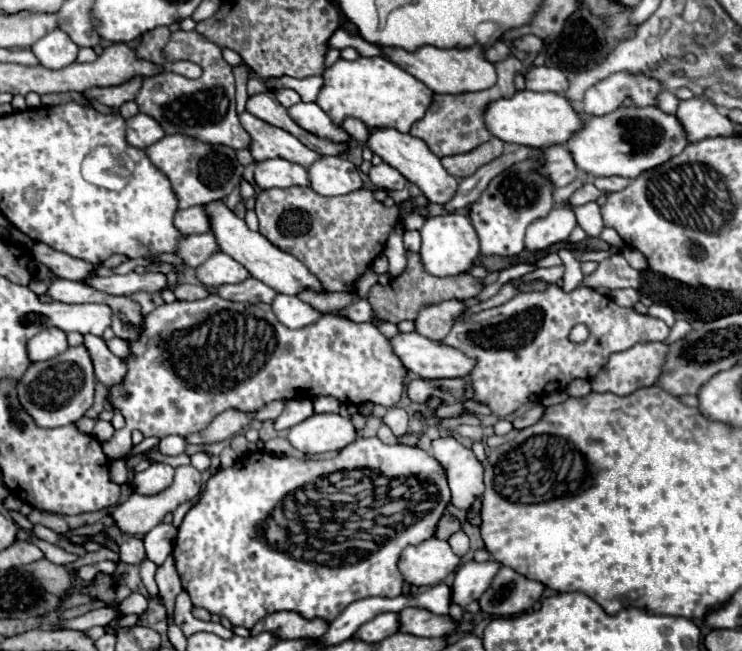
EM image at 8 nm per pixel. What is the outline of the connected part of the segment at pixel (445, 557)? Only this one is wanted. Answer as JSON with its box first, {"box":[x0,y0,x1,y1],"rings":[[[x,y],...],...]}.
{"box":[398,537,460,585],"rings":[[[430,537],[420,545],[402,551],[398,569],[412,585],[438,585],[460,565],[460,557],[450,549],[448,541]]]}

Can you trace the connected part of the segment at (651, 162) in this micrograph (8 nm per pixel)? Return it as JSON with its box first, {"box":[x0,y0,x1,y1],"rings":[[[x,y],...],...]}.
{"box":[566,107,686,179],"rings":[[[618,107],[612,113],[606,115],[584,115],[582,119],[582,127],[566,141],[566,149],[570,151],[576,167],[580,171],[584,171],[586,175],[592,177],[612,177],[612,175],[620,175],[620,177],[628,177],[634,179],[638,177],[642,171],[648,171],[656,165],[666,163],[666,159],[672,159],[674,155],[680,155],[686,147],[686,135],[678,123],[678,119],[674,115],[666,115],[662,113],[658,107]]]}

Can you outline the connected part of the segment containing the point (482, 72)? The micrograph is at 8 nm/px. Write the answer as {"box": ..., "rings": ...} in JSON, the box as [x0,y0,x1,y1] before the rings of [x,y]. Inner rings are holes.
{"box":[380,45,496,95],"rings":[[[432,45],[418,47],[416,51],[406,51],[406,49],[400,49],[400,47],[380,47],[380,51],[386,55],[386,59],[390,59],[400,69],[414,75],[418,81],[422,81],[434,93],[454,95],[454,93],[462,93],[462,91],[482,91],[482,89],[492,87],[496,83],[494,65],[490,61],[482,59],[482,55],[478,55],[478,51],[482,51],[482,45],[468,47],[466,51],[438,49],[438,47],[432,47]]]}

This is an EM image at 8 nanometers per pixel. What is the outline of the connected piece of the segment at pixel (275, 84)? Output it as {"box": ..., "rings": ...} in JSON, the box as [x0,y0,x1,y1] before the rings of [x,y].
{"box":[266,77,322,101],"rings":[[[270,77],[266,81],[266,85],[270,89],[282,89],[282,87],[288,87],[288,89],[294,89],[300,93],[302,101],[316,101],[318,97],[318,91],[322,87],[322,77],[306,77],[306,79],[294,79],[294,77]]]}

